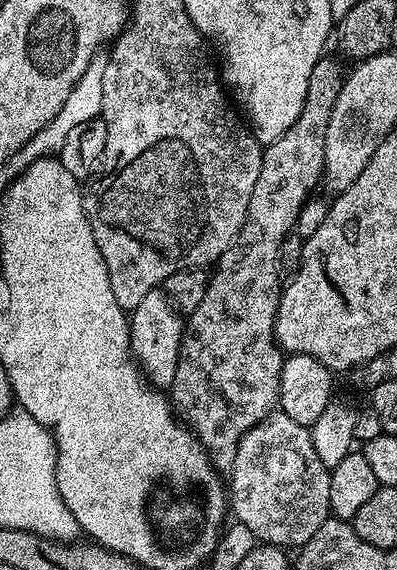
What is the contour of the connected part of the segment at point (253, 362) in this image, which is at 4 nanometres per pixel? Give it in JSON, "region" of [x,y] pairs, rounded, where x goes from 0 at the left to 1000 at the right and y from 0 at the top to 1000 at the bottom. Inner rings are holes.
{"region":[[[809,100],[801,114],[791,114],[791,121],[781,126],[781,142],[771,149],[771,177],[761,177],[761,198],[751,198],[751,209],[741,212],[741,219],[730,219],[730,226],[720,226],[720,233],[710,233],[710,240],[700,240],[700,247],[673,253],[662,260],[665,274],[660,275],[660,289],[650,296],[650,318],[640,325],[640,339],[630,346],[625,379],[615,389],[615,398],[605,404],[605,412],[594,418],[592,426],[572,433],[554,446],[554,453],[544,456],[539,463],[539,474],[544,477],[531,477],[524,505],[499,535],[499,542],[489,542],[469,560],[463,598],[453,605],[453,632],[443,637],[443,653],[428,674],[428,705],[433,709],[433,719],[443,723],[453,740],[514,782],[516,791],[524,793],[526,805],[534,807],[537,819],[547,823],[562,823],[562,819],[564,823],[582,821],[589,802],[599,795],[599,781],[610,774],[610,767],[637,746],[657,742],[673,728],[688,726],[698,719],[705,705],[705,649],[710,647],[720,623],[718,618],[708,616],[703,602],[695,600],[695,551],[700,549],[705,512],[710,509],[710,491],[705,488],[705,474],[700,472],[700,435],[708,433],[710,423],[723,412],[738,411],[746,391],[753,388],[756,370],[776,356],[786,342],[781,340],[783,335],[793,332],[796,321],[801,328],[816,305],[821,225],[831,219],[831,198],[841,195],[841,177],[851,177],[851,163],[861,156],[872,130],[869,119],[856,119],[841,105],[826,102]]]}

